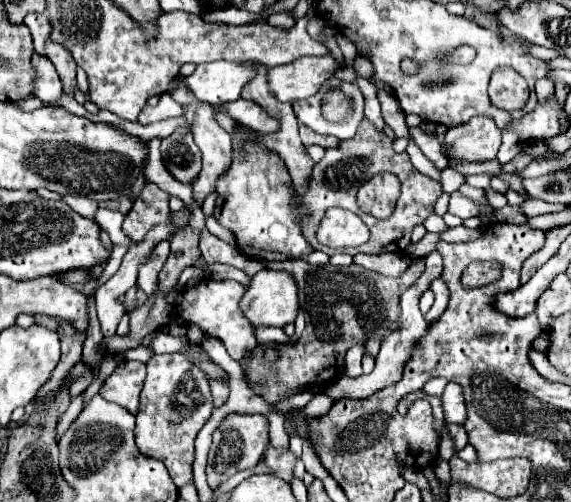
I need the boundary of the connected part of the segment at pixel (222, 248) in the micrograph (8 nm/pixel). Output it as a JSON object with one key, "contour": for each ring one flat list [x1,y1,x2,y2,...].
{"contour":[[204,232,202,240,200,240,200,248,202,248,202,256,206,260,206,264,212,262,228,262,240,270,244,270,246,274,256,274,260,268,266,268,266,260,260,258,250,258,246,254,242,254,236,246,230,246,218,238,214,238,210,232]]}

